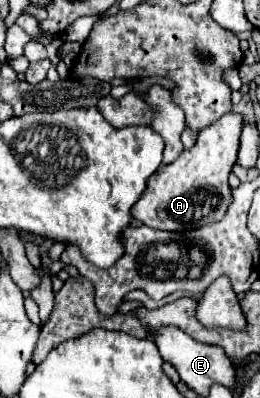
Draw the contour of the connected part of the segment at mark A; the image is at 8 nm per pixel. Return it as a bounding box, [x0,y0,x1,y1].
[132,112,244,232]

